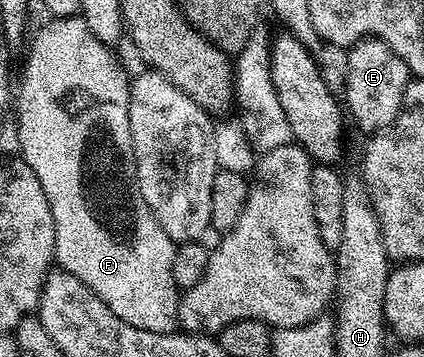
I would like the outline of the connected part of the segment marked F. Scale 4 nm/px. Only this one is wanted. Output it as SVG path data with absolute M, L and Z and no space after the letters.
M80 16L55 17L39 32L30 46L30 55L26 58L26 79L22 87L16 90L16 110L18 106L18 146L20 157L36 172L36 180L40 180L40 188L44 188L44 196L48 196L48 208L52 208L52 220L56 224L56 244L54 245L54 256L57 265L66 270L76 280L88 284L108 308L120 320L132 324L132 328L144 328L148 332L171 333L178 326L178 300L180 291L178 285L172 280L172 256L176 243L160 228L156 216L144 204L144 196L140 196L140 188L136 180L136 164L134 163L134 149L132 148L132 128L128 120L128 104L130 103L131 79L126 78L124 71L118 67L114 54L107 43L100 41L91 32L88 24Z

